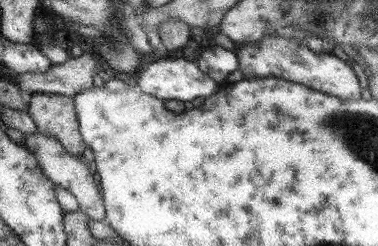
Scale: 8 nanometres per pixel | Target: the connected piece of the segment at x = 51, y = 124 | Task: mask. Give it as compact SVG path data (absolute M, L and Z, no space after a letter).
M31 93L26 113L34 122L37 132L54 136L72 156L80 154L84 150L72 97Z

